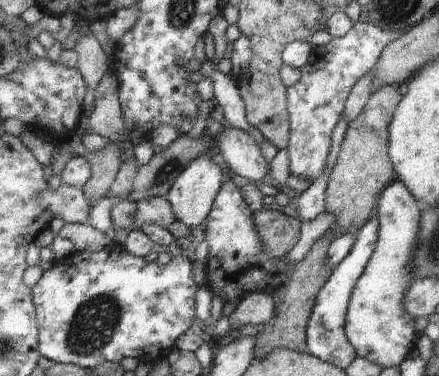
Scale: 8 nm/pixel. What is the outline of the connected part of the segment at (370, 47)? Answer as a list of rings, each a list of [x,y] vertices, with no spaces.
[[[361,19],[343,37],[333,38],[324,46],[312,45],[309,61],[301,70],[301,79],[291,87],[287,87],[288,111],[291,119],[291,141],[288,142],[290,157],[289,171],[291,175],[303,177],[314,182],[322,174],[325,160],[329,155],[331,133],[342,117],[342,111],[353,86],[365,75],[369,74],[378,62],[379,56],[388,43],[400,38],[407,30],[388,32],[375,27],[371,22]]]

